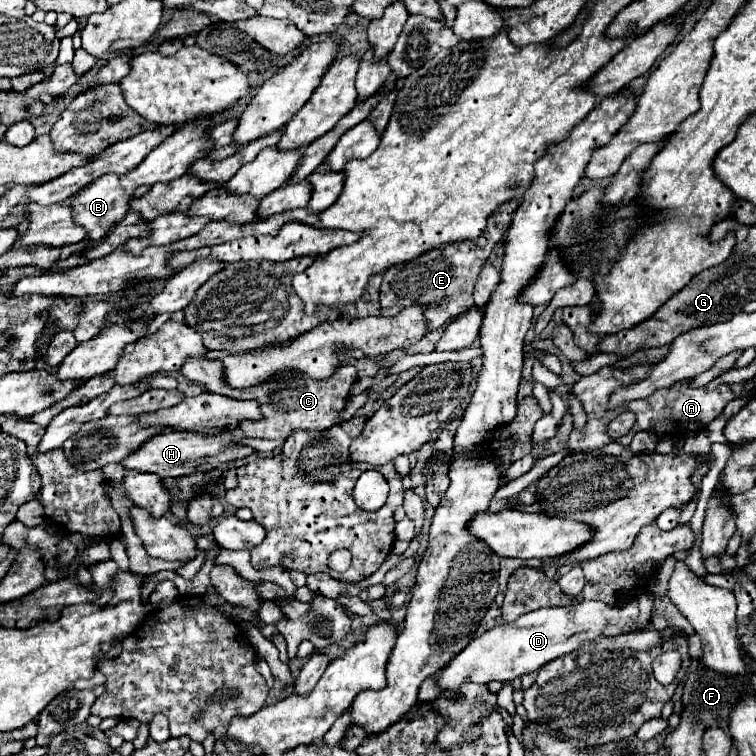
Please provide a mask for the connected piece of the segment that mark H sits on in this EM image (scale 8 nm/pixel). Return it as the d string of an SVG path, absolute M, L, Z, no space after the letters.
M162 432L146 440L138 450L128 454L120 464L126 470L138 470L138 472L152 472L158 474L160 478L166 476L182 476L184 472L192 472L192 468L222 468L224 464L230 464L236 458L244 458L252 454L254 450L242 446L242 444L222 444L214 436L206 434L194 434L194 432Z

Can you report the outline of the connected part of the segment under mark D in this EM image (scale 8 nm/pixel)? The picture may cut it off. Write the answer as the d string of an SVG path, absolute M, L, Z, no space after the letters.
M624 598L614 606L600 602L580 602L570 608L538 608L520 616L510 624L494 626L482 636L474 638L460 654L456 654L442 670L436 672L436 684L440 690L458 692L464 682L488 684L492 680L514 680L542 668L542 664L570 654L580 642L596 640L600 634L616 636L620 632L640 630L642 626L628 626L638 618L638 600Z

